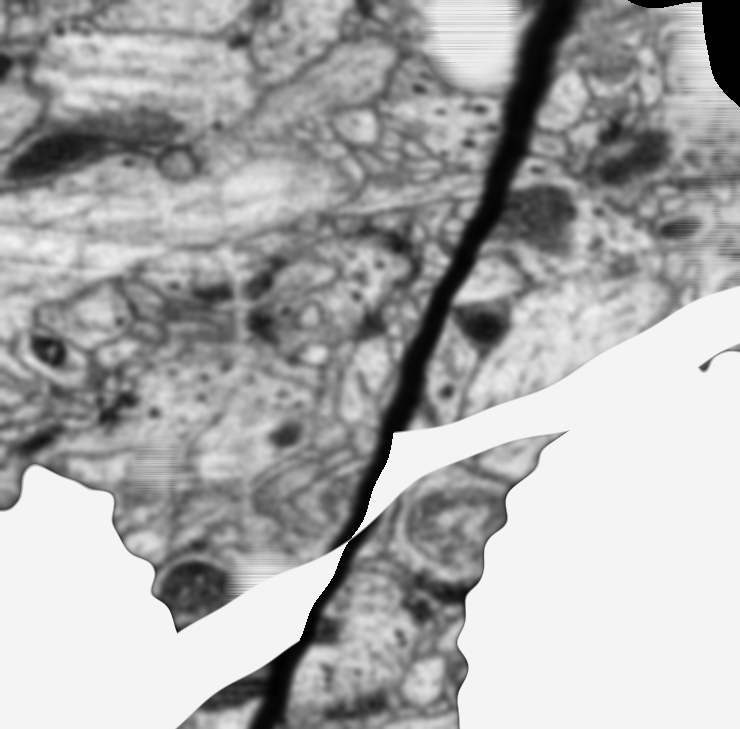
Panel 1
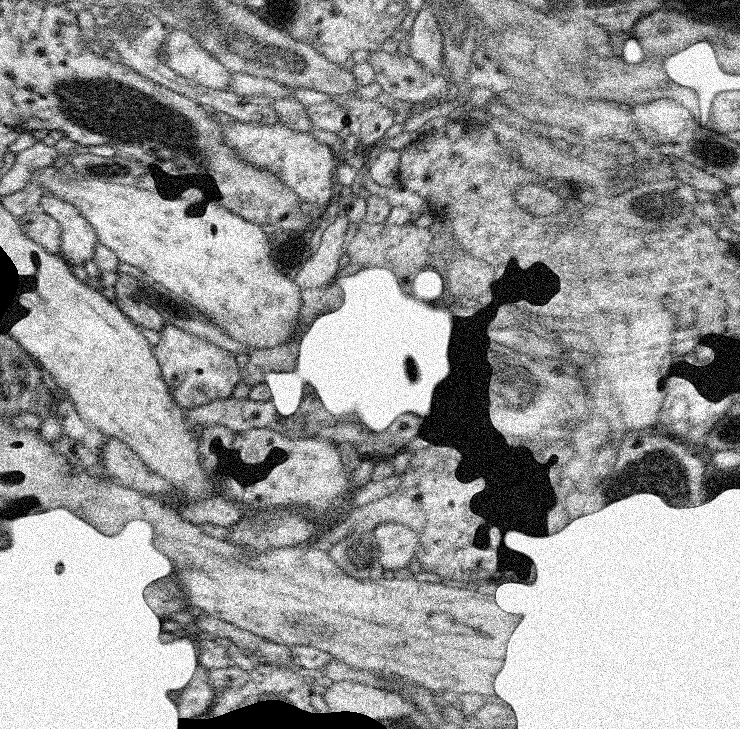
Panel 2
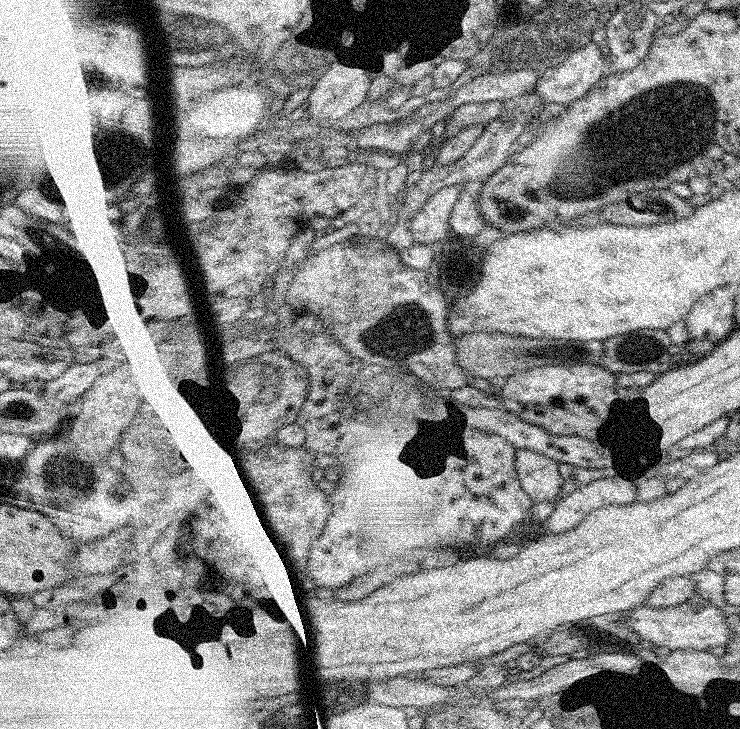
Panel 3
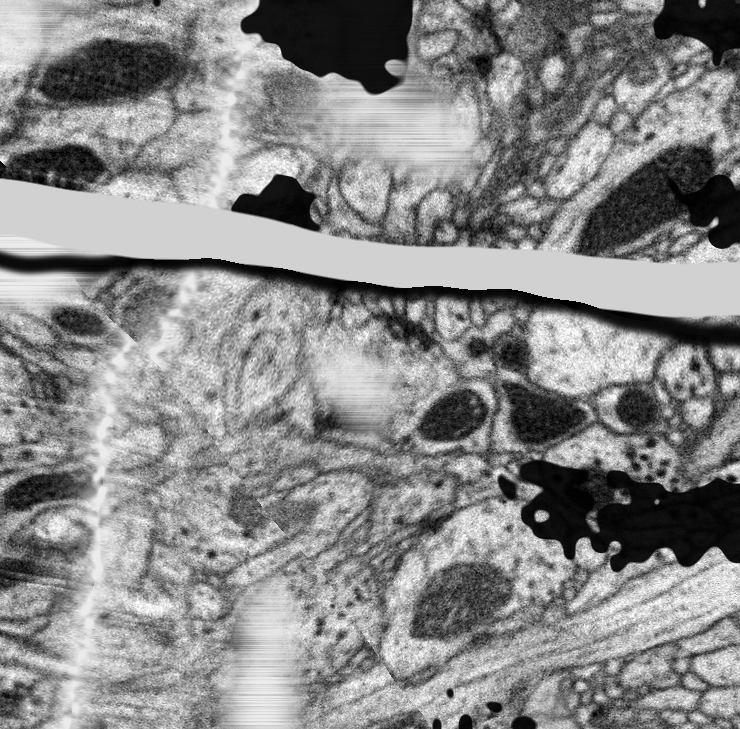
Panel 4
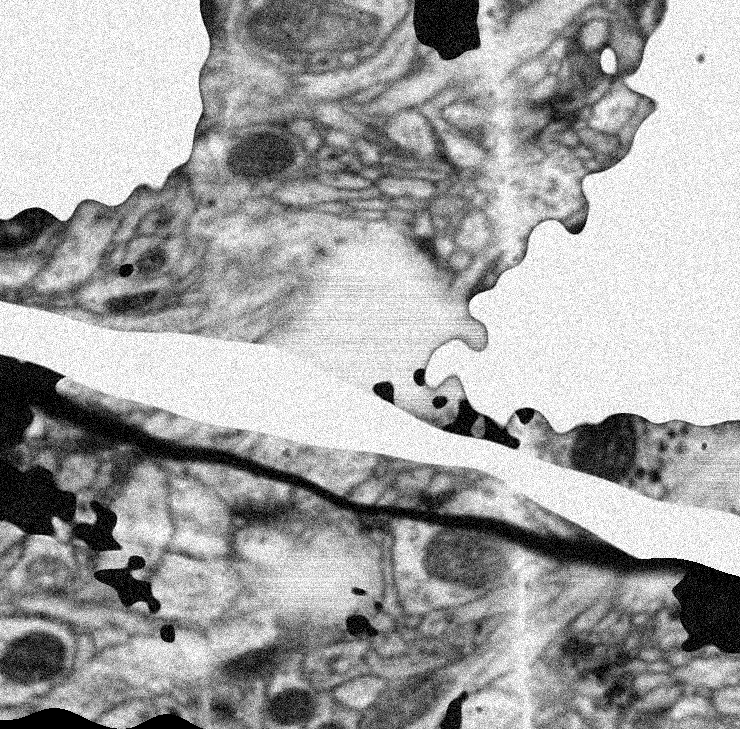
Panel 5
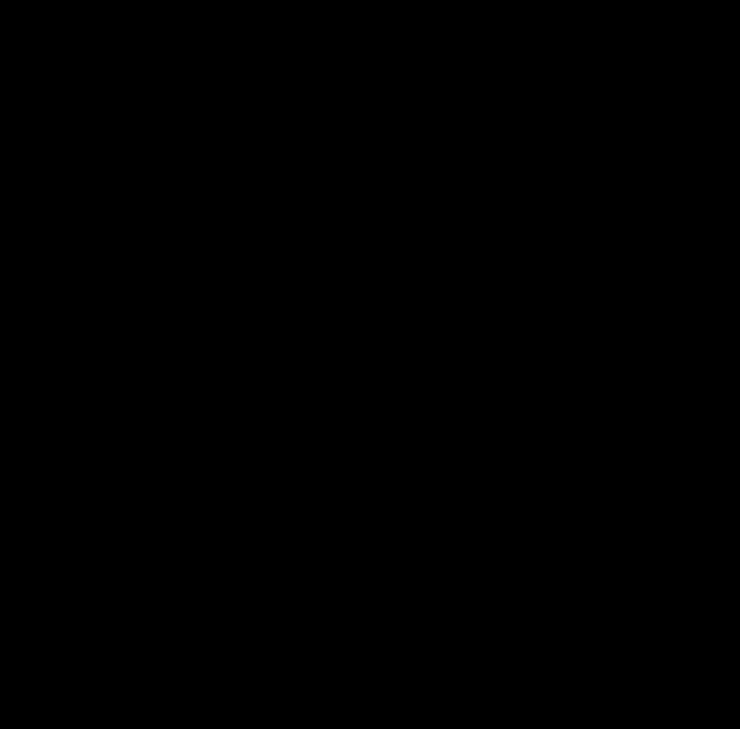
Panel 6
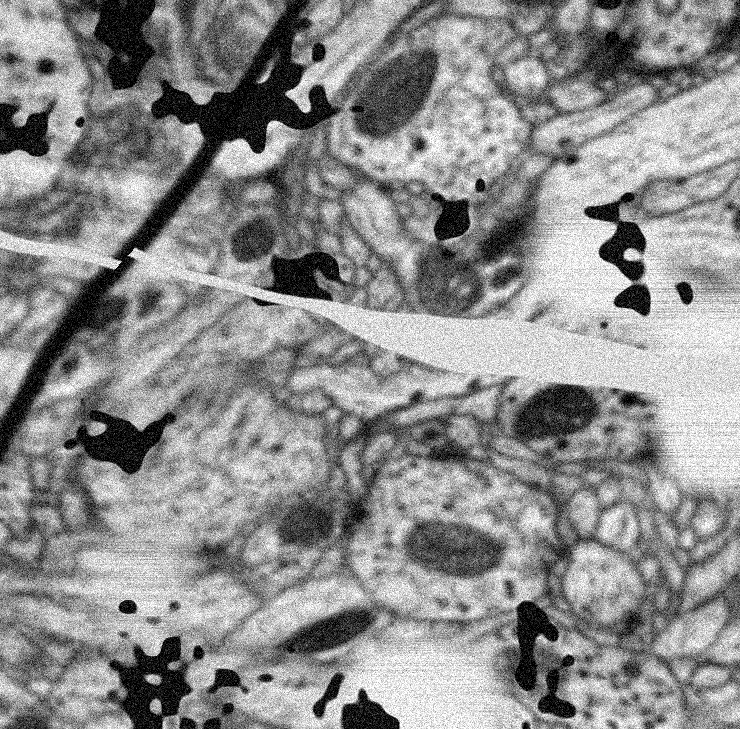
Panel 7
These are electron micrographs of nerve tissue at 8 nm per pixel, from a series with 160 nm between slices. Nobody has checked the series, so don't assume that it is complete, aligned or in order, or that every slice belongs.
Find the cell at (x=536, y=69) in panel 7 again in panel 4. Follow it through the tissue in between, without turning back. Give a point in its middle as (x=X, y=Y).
(x=582, y=158)

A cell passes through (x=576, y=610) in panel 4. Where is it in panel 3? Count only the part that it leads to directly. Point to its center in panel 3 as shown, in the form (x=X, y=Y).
(x=616, y=490)

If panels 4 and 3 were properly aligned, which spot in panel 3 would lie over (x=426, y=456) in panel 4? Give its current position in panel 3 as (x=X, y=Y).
(x=368, y=373)

